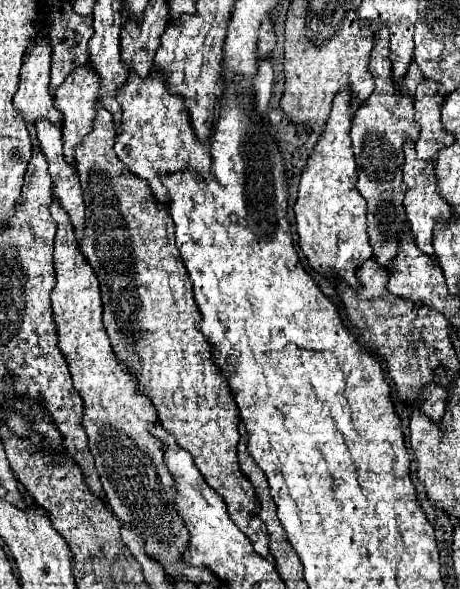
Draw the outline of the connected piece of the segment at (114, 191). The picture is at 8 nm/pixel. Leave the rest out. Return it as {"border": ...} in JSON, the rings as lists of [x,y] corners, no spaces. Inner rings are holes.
{"border":[[[98,107],[94,117],[94,129],[82,139],[78,145],[74,159],[76,169],[80,175],[80,185],[84,191],[84,205],[86,205],[86,219],[84,219],[84,237],[80,241],[80,251],[92,265],[94,273],[100,281],[100,293],[104,303],[104,325],[112,343],[112,349],[120,363],[134,369],[138,381],[142,383],[144,393],[152,399],[158,419],[162,427],[174,435],[176,443],[186,449],[192,457],[196,467],[200,469],[204,481],[222,495],[226,501],[228,513],[238,529],[252,541],[254,551],[274,563],[272,555],[268,553],[268,531],[260,519],[260,503],[254,495],[252,483],[242,475],[238,459],[236,459],[236,445],[238,445],[238,407],[234,405],[234,397],[226,393],[226,377],[214,365],[214,355],[210,353],[210,345],[200,331],[200,311],[192,297],[192,281],[186,273],[184,261],[176,247],[174,239],[174,223],[166,203],[158,203],[154,193],[146,181],[138,175],[130,173],[126,165],[114,153],[114,121],[106,109]]]}

